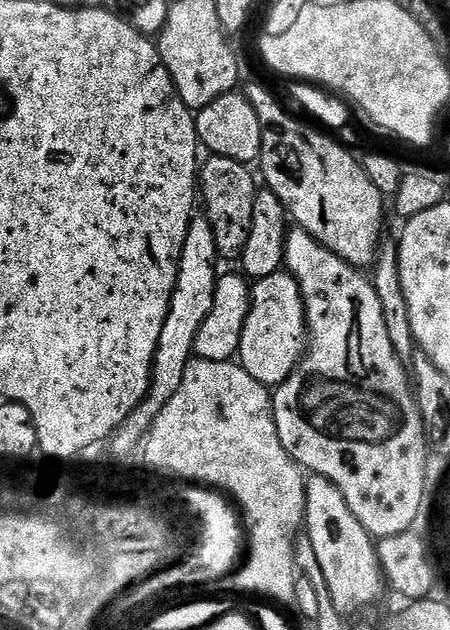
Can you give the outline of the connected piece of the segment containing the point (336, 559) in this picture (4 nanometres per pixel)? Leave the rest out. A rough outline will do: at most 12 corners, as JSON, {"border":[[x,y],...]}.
{"border":[[309,474],[306,543],[333,605],[360,611],[386,580],[377,544],[326,477]]}

